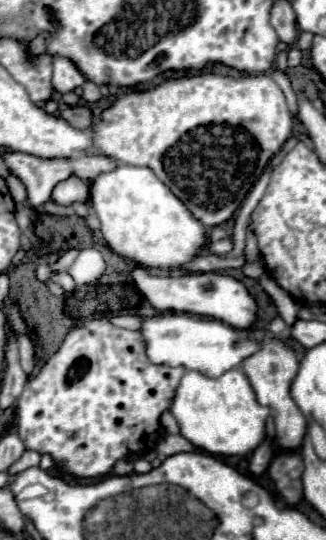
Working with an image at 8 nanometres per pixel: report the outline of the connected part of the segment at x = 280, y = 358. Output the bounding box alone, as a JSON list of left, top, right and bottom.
[240,331,306,451]

